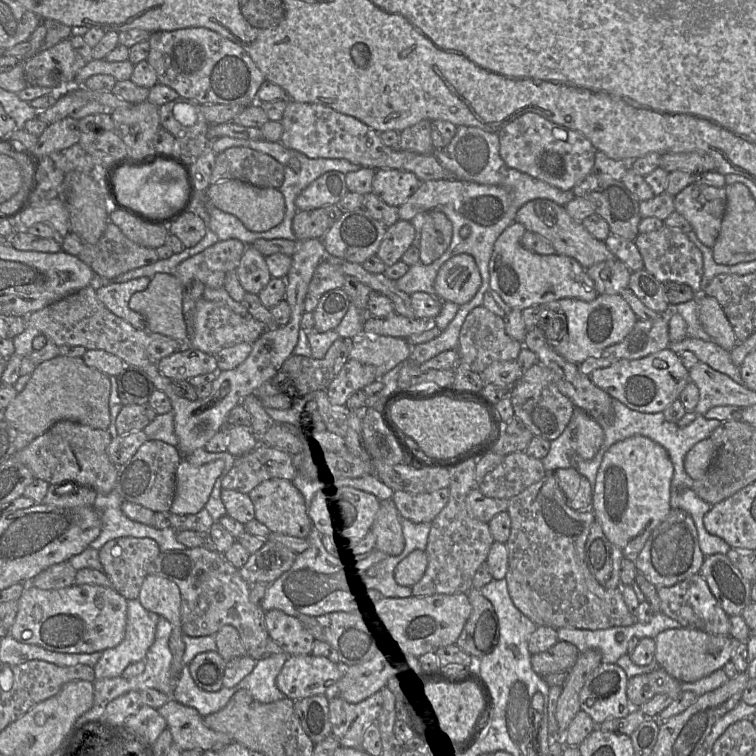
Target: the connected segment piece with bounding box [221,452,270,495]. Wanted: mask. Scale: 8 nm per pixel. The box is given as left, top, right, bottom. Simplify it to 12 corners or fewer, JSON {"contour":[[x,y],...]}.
{"contour":[[251,452],[235,457],[221,487],[248,495],[269,479]]}

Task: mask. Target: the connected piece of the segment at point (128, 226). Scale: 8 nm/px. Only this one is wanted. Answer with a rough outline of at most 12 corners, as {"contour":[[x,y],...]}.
{"contour":[[111,209],[109,221],[131,241],[165,245],[168,226]]}

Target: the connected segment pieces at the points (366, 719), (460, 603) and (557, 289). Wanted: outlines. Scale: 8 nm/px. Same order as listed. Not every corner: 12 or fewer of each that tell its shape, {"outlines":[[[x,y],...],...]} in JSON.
{"outlines":[[[381,692],[356,704],[327,696],[331,736],[360,749]],[[467,593],[385,595],[359,612],[378,643],[420,656],[456,644]],[[521,223],[495,241],[490,288],[523,310],[599,295],[574,258],[524,248]]]}

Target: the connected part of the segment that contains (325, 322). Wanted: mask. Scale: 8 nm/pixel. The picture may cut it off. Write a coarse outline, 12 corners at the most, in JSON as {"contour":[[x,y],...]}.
{"contour":[[343,288],[326,292],[313,311],[318,332],[336,330],[351,298]]}

